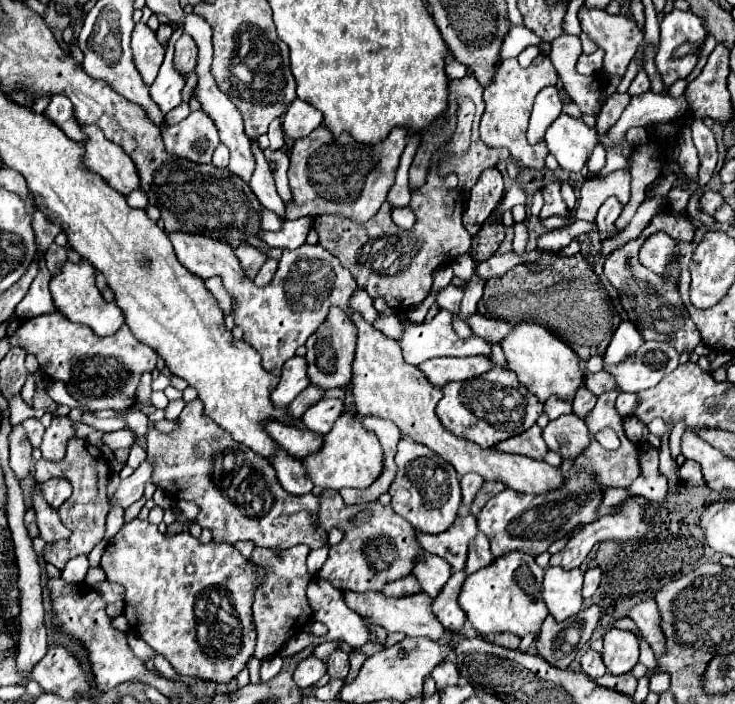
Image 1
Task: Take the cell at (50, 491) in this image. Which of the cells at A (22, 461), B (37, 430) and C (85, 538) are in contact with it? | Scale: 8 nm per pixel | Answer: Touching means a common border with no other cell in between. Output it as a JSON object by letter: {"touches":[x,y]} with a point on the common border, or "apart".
{"A":"apart","B":"apart","C":{"touches":[67,480]}}

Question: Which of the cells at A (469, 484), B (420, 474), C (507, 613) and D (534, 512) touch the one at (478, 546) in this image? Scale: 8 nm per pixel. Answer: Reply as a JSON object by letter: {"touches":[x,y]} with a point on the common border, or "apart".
{"A":"apart","B":"apart","C":{"touches":[481,567]},"D":{"touches":[488,543]}}

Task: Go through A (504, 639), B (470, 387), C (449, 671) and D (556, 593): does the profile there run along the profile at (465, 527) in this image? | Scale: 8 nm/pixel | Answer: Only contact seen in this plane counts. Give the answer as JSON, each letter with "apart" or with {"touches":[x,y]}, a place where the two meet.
{"A":"apart","B":"apart","C":"apart","D":"apart"}

